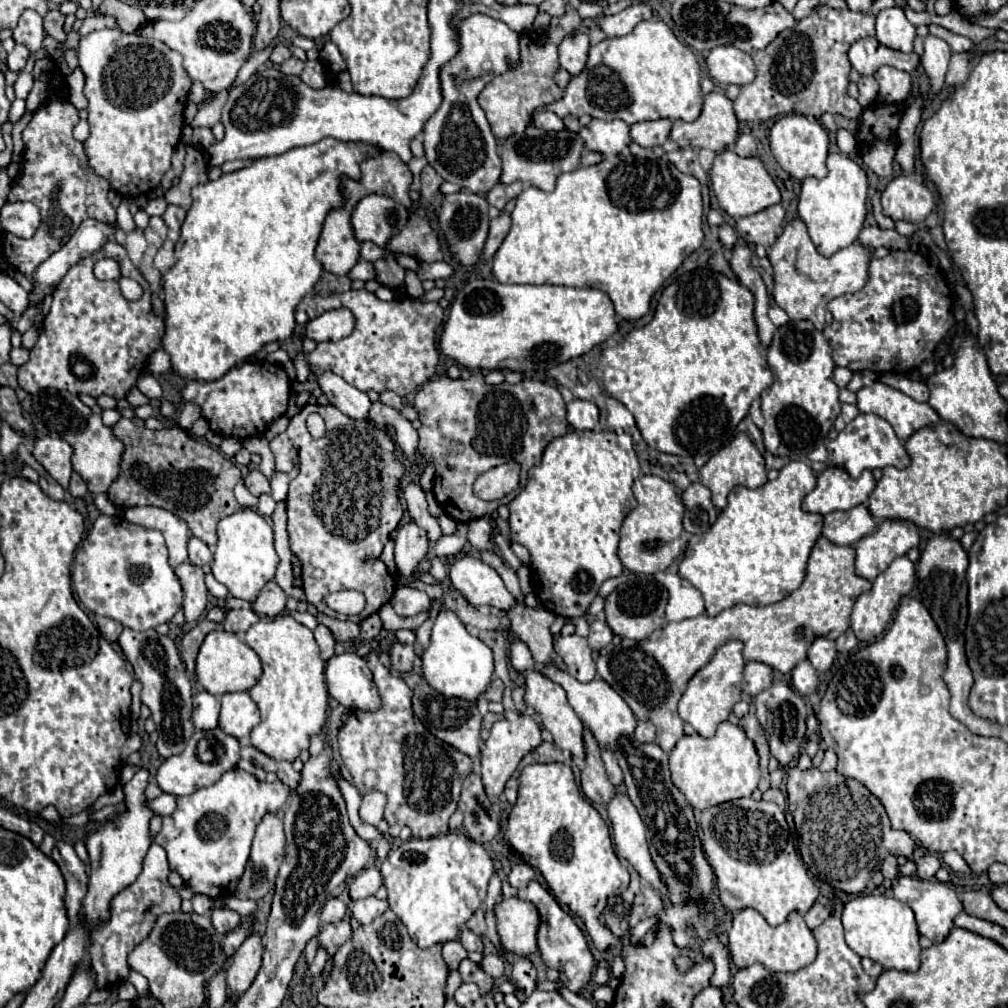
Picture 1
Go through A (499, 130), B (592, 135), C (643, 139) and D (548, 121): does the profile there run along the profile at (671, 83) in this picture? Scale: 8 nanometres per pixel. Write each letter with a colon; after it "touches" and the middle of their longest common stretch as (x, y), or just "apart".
A: touches (532, 111)
B: touches (612, 120)
C: touches (653, 120)
D: touches (555, 113)

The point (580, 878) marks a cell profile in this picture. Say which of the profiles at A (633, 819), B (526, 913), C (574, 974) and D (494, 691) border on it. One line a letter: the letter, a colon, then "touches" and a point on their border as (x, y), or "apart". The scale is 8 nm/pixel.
A: touches (613, 843)
B: apart
C: touches (555, 898)
D: apart

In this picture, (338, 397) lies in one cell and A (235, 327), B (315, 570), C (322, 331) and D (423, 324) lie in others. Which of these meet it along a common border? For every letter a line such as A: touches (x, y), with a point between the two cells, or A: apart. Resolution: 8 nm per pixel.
A: apart
B: touches (348, 415)
C: apart
D: touches (343, 379)

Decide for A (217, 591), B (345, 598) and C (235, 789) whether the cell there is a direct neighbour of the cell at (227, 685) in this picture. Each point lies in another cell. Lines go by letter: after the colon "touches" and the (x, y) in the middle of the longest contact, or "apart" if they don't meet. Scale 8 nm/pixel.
A: apart
B: apart
C: apart

